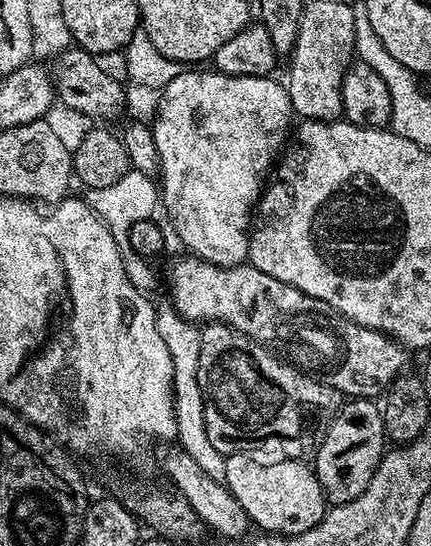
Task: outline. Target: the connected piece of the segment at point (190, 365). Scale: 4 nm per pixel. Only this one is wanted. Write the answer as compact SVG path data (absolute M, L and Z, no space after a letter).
M166 303L163 309L157 310L156 331L160 331L160 339L164 339L168 347L168 355L171 356L172 375L174 376L174 414L178 424L177 440L180 448L196 463L200 463L204 475L212 475L212 479L225 482L226 479L226 457L216 447L212 447L211 441L206 437L206 420L204 419L204 403L200 391L200 339L202 329L195 322L184 319L176 312L174 306Z

